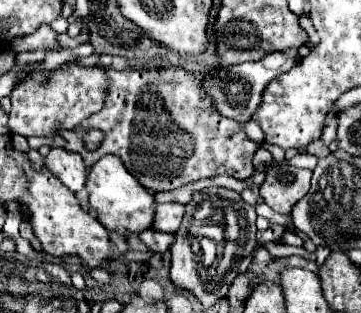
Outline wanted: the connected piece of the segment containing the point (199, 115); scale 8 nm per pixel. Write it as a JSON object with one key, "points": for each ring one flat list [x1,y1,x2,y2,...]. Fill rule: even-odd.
{"points":[[167,67,167,69,107,69,107,97,105,105,99,113,87,117,81,127,97,127,105,133,105,141,97,151,87,151,83,147,83,129,73,129,73,133,59,133,65,139,65,151,77,153,83,157,85,167,95,165,103,155,119,155,127,171,151,191,171,191,183,187,187,183,195,183,205,177,213,175,231,175,239,181,251,177,253,173,253,155,259,149,255,141,247,137,241,125,233,119,223,117,211,103,211,97,205,93,201,79,191,75,187,69,181,67]]}

